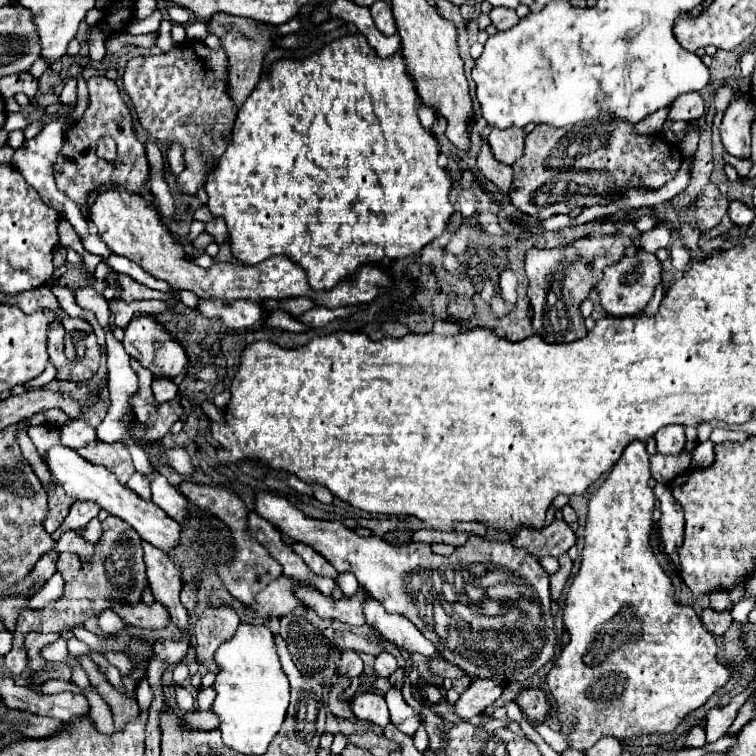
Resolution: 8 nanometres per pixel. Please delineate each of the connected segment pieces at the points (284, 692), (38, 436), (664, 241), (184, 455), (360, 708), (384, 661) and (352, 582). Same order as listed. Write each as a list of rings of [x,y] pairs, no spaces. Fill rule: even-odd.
[[[241,623],[237,633],[217,649],[215,663],[221,667],[221,671],[217,673],[217,679],[213,683],[213,689],[217,691],[217,697],[213,701],[213,711],[221,717],[219,729],[223,733],[225,745],[245,755],[263,755],[271,739],[279,733],[289,705],[289,681],[281,669],[273,633],[265,625]]]
[[[29,429],[27,431],[31,441],[35,443],[39,455],[45,459],[45,453],[53,447],[53,445],[61,445],[59,441],[59,435],[61,435],[61,429]]]
[[[657,225],[657,227],[653,227],[651,231],[647,231],[647,233],[641,235],[639,247],[641,247],[643,251],[657,253],[659,249],[663,249],[663,247],[669,245],[669,239],[671,239],[671,231],[669,231],[665,225]]]
[[[175,447],[171,451],[165,451],[165,457],[169,459],[169,465],[183,477],[187,479],[193,479],[193,465],[191,465],[191,459],[189,459],[189,453],[181,447]]]
[[[375,691],[361,693],[359,697],[353,699],[353,715],[361,721],[369,721],[377,727],[389,725],[389,709],[385,703],[385,697]]]
[[[381,653],[375,657],[375,673],[381,677],[389,677],[397,667],[397,659],[391,653]]]
[[[339,573],[337,579],[335,579],[335,583],[341,587],[343,595],[351,595],[351,593],[359,591],[359,583],[357,583],[357,579],[355,579],[353,573]]]

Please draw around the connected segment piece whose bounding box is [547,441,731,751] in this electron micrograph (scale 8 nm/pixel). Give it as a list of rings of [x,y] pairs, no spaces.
[[[633,441],[589,501],[581,569],[575,575],[563,607],[563,625],[571,639],[547,675],[547,687],[557,707],[561,733],[573,749],[587,751],[607,735],[623,741],[639,735],[673,733],[687,715],[703,707],[731,677],[729,667],[717,661],[713,633],[705,631],[691,607],[681,607],[675,601],[673,585],[651,551],[649,533],[653,527],[651,513],[655,495],[649,487],[649,479],[649,453],[645,443]]]

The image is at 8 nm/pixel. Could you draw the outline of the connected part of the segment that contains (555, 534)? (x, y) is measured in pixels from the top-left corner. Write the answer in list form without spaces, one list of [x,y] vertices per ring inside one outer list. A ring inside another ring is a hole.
[[[557,517],[543,531],[521,529],[519,533],[515,533],[511,543],[515,549],[517,547],[525,549],[535,557],[543,557],[543,555],[559,557],[561,553],[567,553],[567,549],[575,543],[575,533],[569,529],[569,525],[563,519]]]

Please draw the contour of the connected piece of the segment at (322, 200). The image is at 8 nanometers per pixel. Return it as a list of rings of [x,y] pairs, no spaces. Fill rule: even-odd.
[[[361,33],[331,41],[303,61],[283,59],[273,63],[271,73],[261,77],[257,87],[251,91],[251,95],[239,109],[231,131],[231,141],[219,159],[219,167],[205,183],[205,191],[209,195],[209,201],[207,201],[209,211],[215,217],[223,217],[227,221],[231,253],[245,265],[257,265],[273,255],[285,255],[305,269],[309,287],[313,291],[329,291],[339,281],[349,277],[349,273],[355,273],[361,265],[379,263],[381,257],[403,259],[403,257],[417,255],[427,243],[431,243],[445,231],[455,207],[453,203],[449,203],[451,179],[447,171],[439,169],[437,165],[437,157],[439,157],[437,139],[421,127],[415,107],[417,107],[417,91],[415,91],[413,79],[407,75],[403,57],[395,53],[391,57],[381,59],[379,55],[375,55],[375,51],[365,41],[365,37],[361,37]]]

